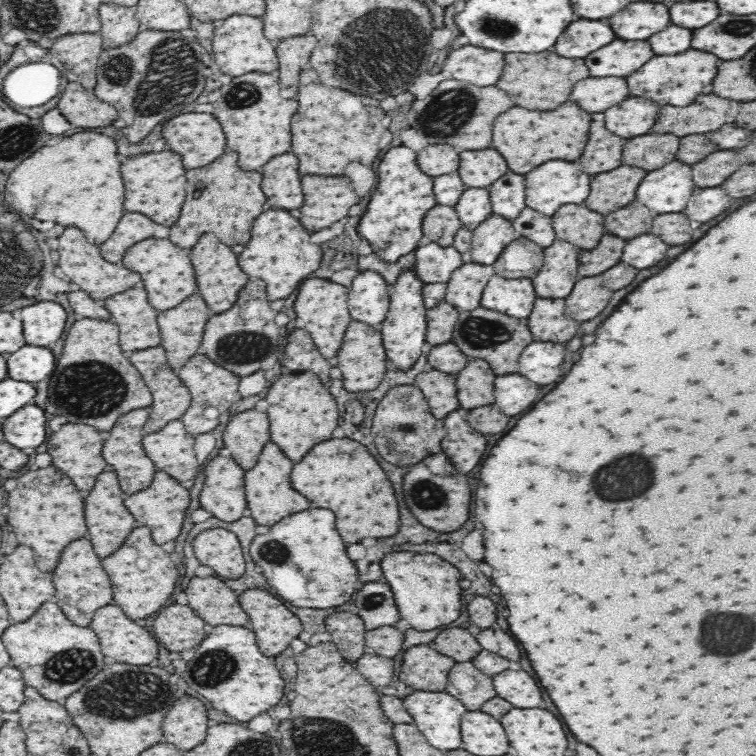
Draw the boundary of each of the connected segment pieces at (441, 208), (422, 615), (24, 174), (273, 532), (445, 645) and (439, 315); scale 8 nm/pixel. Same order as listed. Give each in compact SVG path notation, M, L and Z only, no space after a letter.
M438 204L426 212L422 222L423 234L443 247L453 244L456 233L462 227L454 207Z
M392 552L382 560L384 578L388 580L400 616L416 630L434 630L454 622L460 616L460 572L442 557L428 553Z
M84 132L84 134L66 136L56 146L44 146L38 152L34 152L32 158L22 160L20 166L12 170L4 196L12 208L28 216L34 216L42 222L54 220L56 224L82 228L90 244L102 244L110 238L118 220L124 216L124 182L120 178L120 162L118 162L116 144L112 138L104 134Z
M312 508L306 512L298 512L294 516L288 516L274 524L266 534L260 534L254 538L250 546L250 556L252 560L262 566L268 582L274 586L278 596L298 608L332 608L348 602L352 594L358 590L358 570L354 562L346 556L346 546L340 534L336 532L336 518L330 510L326 508Z
M460 626L444 628L429 645L443 655L453 658L455 662L472 661L483 649L476 637L470 636L470 632Z
M445 300L427 309L426 345L434 346L453 341L453 332L459 319L459 310Z

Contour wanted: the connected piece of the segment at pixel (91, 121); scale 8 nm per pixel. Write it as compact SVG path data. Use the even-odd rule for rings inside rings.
M70 80L60 95L58 110L75 127L85 129L110 126L119 116L110 103L100 100L78 81Z

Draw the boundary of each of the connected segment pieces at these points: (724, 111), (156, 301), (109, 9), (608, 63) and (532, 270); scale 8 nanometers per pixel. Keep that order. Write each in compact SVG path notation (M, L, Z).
M702 94L694 104L686 108L662 106L660 116L652 128L658 134L706 134L718 130L722 124L734 122L740 114L740 104L734 100L724 100L716 94Z
M150 238L134 244L132 248L126 250L124 264L126 268L142 274L144 286L148 290L148 300L158 310L170 310L196 292L196 280L194 280L192 262L188 258L188 250L178 248L170 240Z
M104 1L99 6L103 49L118 48L128 44L141 31L135 9Z
M614 40L608 46L600 48L586 56L586 66L590 68L590 76L630 76L636 72L646 60L654 56L650 44L646 40Z
M517 236L496 259L494 264L495 274L506 277L526 276L534 278L542 268L542 250L535 242L522 236Z

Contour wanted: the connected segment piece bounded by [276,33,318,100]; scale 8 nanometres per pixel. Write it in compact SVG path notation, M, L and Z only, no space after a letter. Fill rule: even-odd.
M309 33L282 40L276 46L278 60L280 60L279 76L280 84L282 84L282 96L286 96L286 100L290 100L298 94L300 70L305 70L304 66L309 67L308 62L317 44L318 39Z

